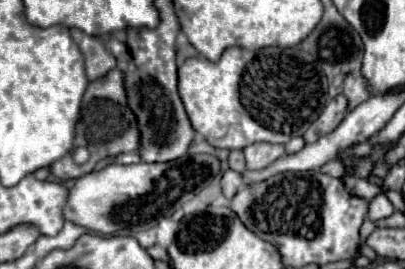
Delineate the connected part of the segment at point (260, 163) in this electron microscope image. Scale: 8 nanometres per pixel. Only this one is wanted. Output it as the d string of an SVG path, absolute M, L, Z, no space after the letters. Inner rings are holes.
M251 144L243 150L247 170L263 170L273 164L277 158L285 154L283 146L279 144Z

